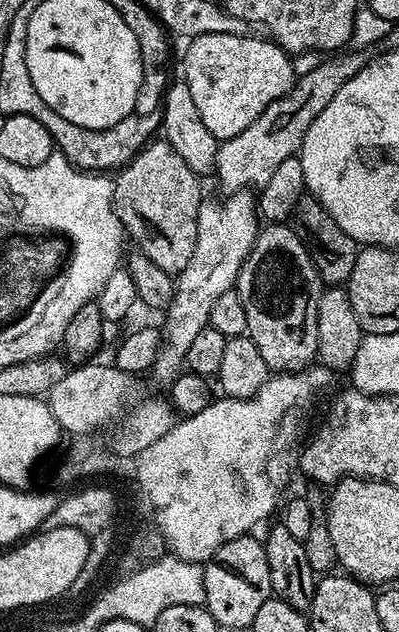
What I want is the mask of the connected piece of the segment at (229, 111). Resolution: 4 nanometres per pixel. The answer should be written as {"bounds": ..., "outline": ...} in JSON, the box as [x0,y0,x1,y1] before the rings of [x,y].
{"bounds":[182,34,298,141],"outline":[[[202,34],[187,42],[188,50],[184,53],[184,73],[182,79],[186,87],[190,87],[190,96],[198,107],[198,115],[202,115],[202,123],[210,130],[217,141],[225,141],[238,131],[246,131],[274,99],[282,99],[292,90],[298,76],[293,69],[293,58],[275,41],[262,38],[243,37],[236,34]]]}

